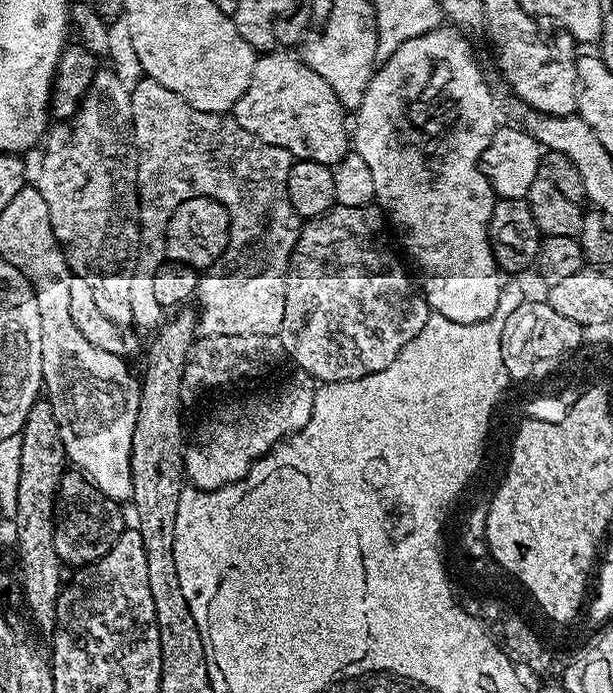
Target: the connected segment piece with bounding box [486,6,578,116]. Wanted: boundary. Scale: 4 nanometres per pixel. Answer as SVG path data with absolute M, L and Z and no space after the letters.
M522 7L520 20L514 20L510 26L502 26L498 30L491 28L486 33L486 39L492 43L496 51L496 60L500 63L500 72L508 83L508 88L533 112L540 112L543 116L570 116L577 111L576 97L578 95L578 81L572 47L574 41L571 36L561 35L560 45L551 48L540 37L536 24L527 7Z

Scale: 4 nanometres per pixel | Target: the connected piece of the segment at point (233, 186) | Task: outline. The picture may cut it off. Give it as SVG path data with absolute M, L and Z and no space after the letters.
M140 78L131 89L132 95L132 143L134 145L134 188L144 188L144 200L172 200L176 196L176 203L181 204L194 198L208 197L210 200L216 200L228 211L228 246L224 252L214 262L216 266L216 276L224 280L224 336L237 336L238 334L266 334L267 336L277 335L282 326L282 310L284 309L284 276L288 272L288 263L292 257L294 246L300 237L302 227L302 218L290 206L288 197L288 175L294 163L293 156L282 146L274 146L270 142L262 142L250 130L246 130L231 115L221 114L219 112L207 112L198 110L194 106L187 104L178 94L166 90L157 80Z

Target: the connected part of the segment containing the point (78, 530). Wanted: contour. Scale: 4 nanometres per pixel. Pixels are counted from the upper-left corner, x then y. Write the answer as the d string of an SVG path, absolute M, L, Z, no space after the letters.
M78 470L65 471L57 493L55 552L61 563L70 564L72 568L95 563L112 549L114 541L124 531L126 521L123 514L118 512L115 501L106 499L91 480Z

